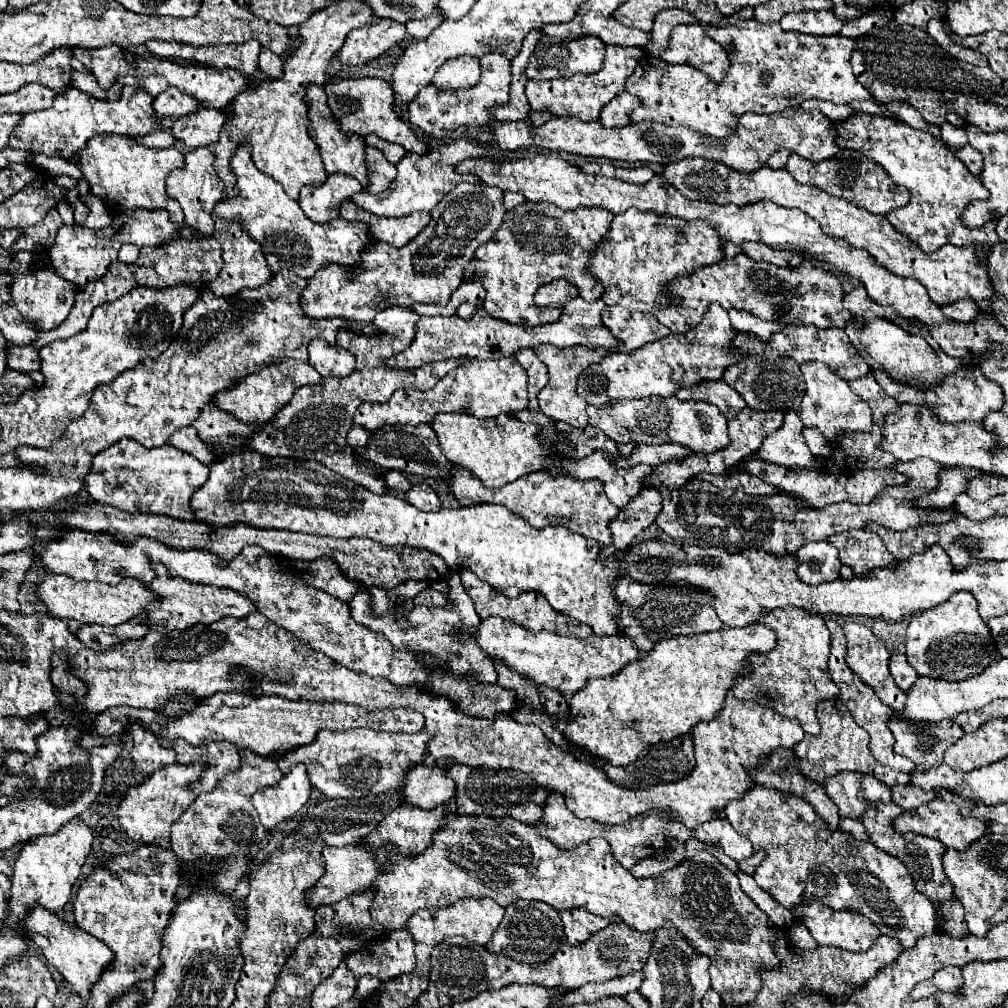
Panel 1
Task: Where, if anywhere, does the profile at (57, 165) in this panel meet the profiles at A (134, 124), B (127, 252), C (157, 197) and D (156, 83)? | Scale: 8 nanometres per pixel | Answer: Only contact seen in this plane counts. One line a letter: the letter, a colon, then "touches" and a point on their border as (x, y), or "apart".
A: touches (51, 156)
B: apart
C: touches (77, 166)
D: apart

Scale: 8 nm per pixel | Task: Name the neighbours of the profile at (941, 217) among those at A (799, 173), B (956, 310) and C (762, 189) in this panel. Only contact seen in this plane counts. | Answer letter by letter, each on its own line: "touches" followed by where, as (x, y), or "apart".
A: touches (886, 173)
B: apart
C: touches (917, 245)

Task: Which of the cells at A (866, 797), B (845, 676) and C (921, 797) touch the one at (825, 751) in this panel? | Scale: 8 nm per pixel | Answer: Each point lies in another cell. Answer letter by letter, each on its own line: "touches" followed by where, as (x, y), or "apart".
A: touches (861, 773)
B: touches (869, 740)
C: touches (900, 785)

